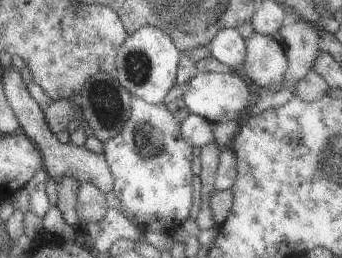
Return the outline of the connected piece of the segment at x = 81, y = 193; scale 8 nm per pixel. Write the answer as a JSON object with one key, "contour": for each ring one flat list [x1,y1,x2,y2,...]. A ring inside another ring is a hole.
{"contour":[[81,183,77,189,77,207,75,209,77,209,77,217,79,217,81,227,97,223,107,213,105,193,101,193,91,183]]}

